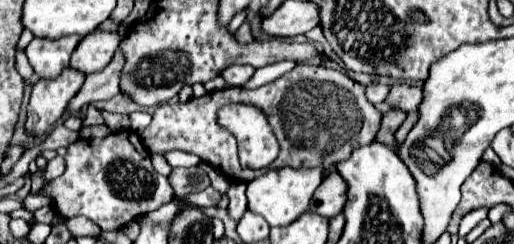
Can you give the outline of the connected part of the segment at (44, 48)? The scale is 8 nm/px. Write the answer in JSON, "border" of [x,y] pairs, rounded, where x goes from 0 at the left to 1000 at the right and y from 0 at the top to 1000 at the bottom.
{"border":[[[117,152],[117,168],[62,160],[51,193],[51,225],[74,299],[74,316],[113,316],[136,258],[136,225],[160,152]]]}

